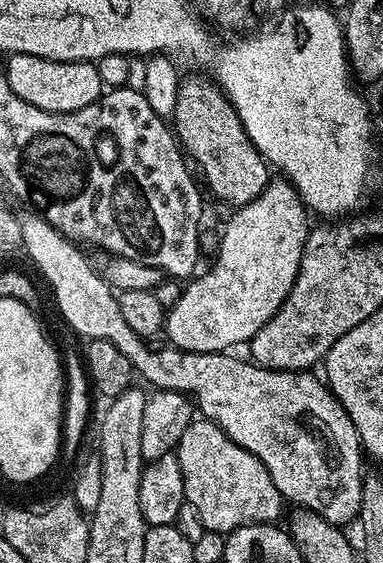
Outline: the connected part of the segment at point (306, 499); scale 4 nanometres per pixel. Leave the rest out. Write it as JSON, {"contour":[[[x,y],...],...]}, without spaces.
{"contour":[[[24,209],[28,211],[20,211],[17,214],[18,225],[22,227],[22,237],[24,238],[23,250],[28,251],[28,255],[32,258],[34,266],[40,270],[40,275],[46,282],[52,286],[52,295],[56,298],[56,307],[60,310],[60,315],[77,331],[78,334],[84,335],[85,340],[101,339],[102,341],[110,341],[121,351],[126,353],[126,361],[130,361],[133,372],[137,376],[140,375],[149,383],[149,388],[157,391],[177,391],[183,395],[189,396],[194,400],[195,406],[198,408],[199,414],[205,420],[214,422],[233,439],[242,449],[246,449],[253,454],[266,467],[270,478],[278,489],[278,493],[290,504],[296,507],[305,507],[314,513],[318,513],[326,521],[337,525],[345,525],[357,518],[360,513],[360,498],[362,497],[362,470],[360,471],[360,455],[362,459],[362,448],[360,445],[360,434],[356,431],[354,421],[350,421],[350,417],[346,413],[346,409],[342,409],[342,405],[334,397],[334,393],[330,390],[327,382],[319,374],[313,373],[311,370],[306,371],[271,371],[269,367],[262,367],[255,361],[249,361],[247,358],[235,359],[232,353],[194,353],[193,351],[178,351],[175,347],[167,345],[161,352],[148,352],[145,340],[138,333],[134,333],[134,329],[130,329],[130,325],[126,325],[126,321],[122,321],[122,309],[120,308],[120,300],[117,292],[113,291],[105,281],[103,274],[99,270],[92,268],[92,263],[83,255],[81,248],[75,242],[72,242],[67,235],[61,235],[58,229],[54,229],[44,220],[44,216],[32,209]]]}

